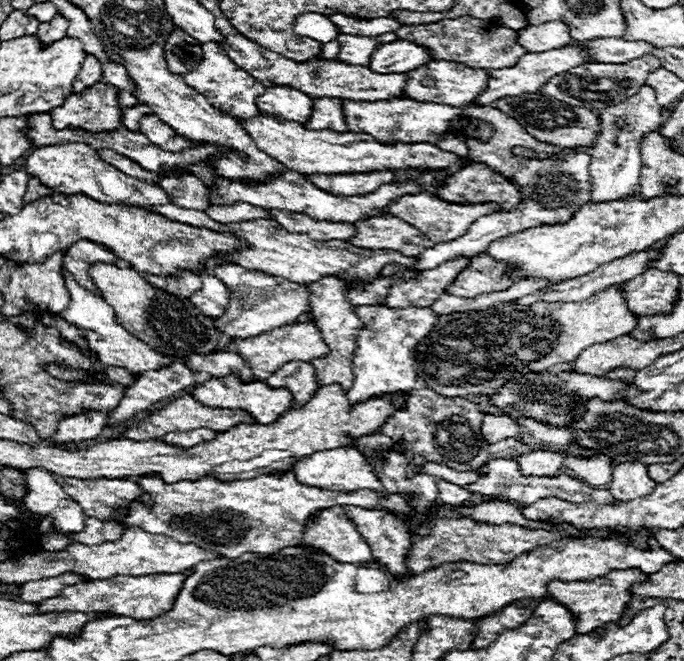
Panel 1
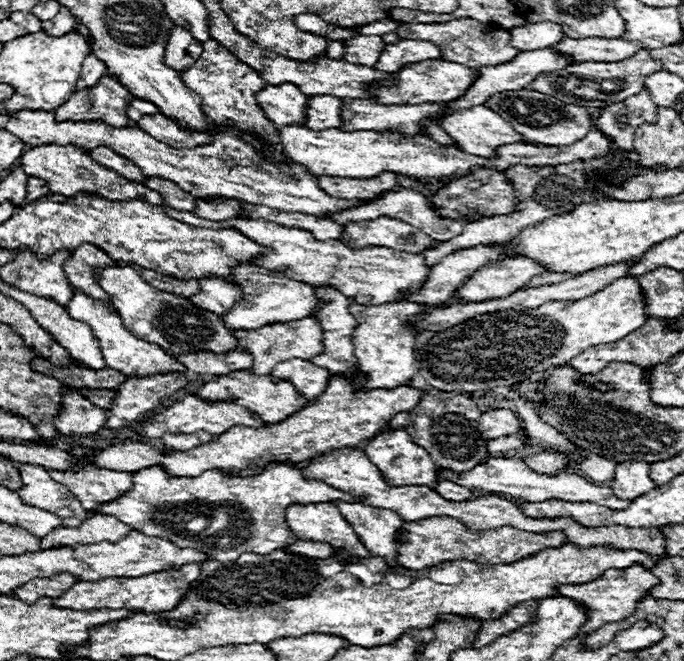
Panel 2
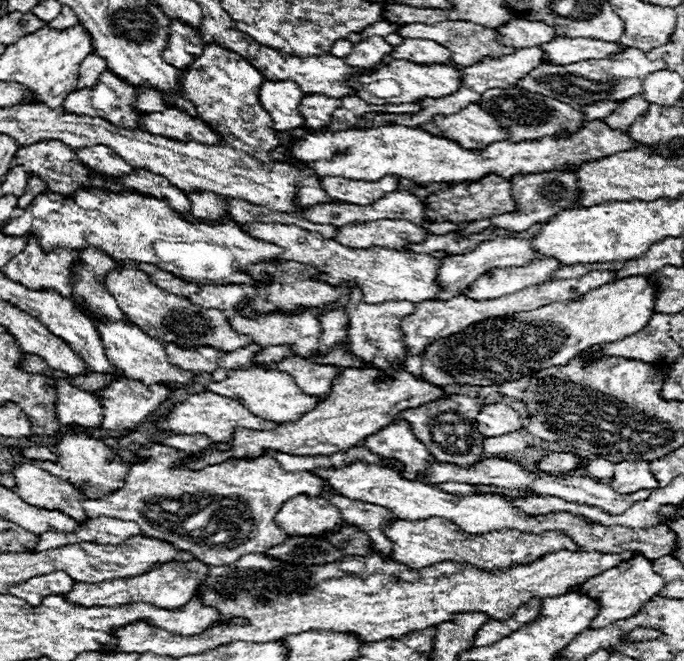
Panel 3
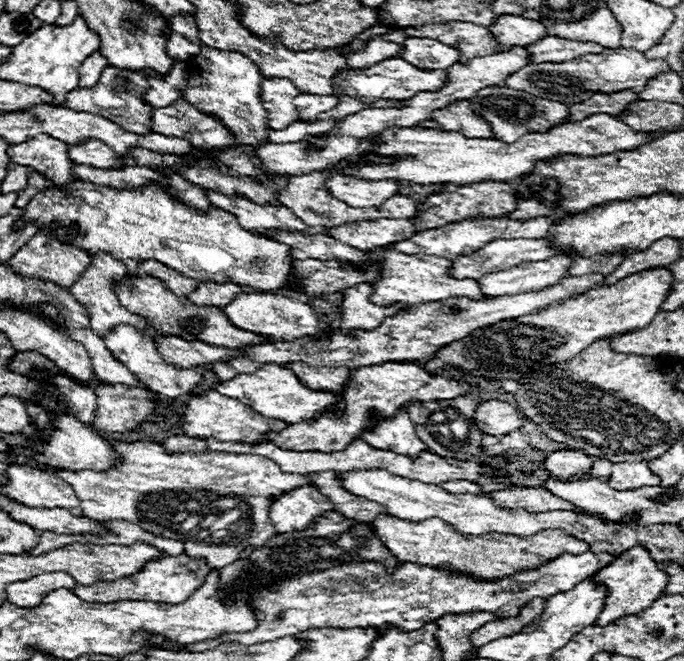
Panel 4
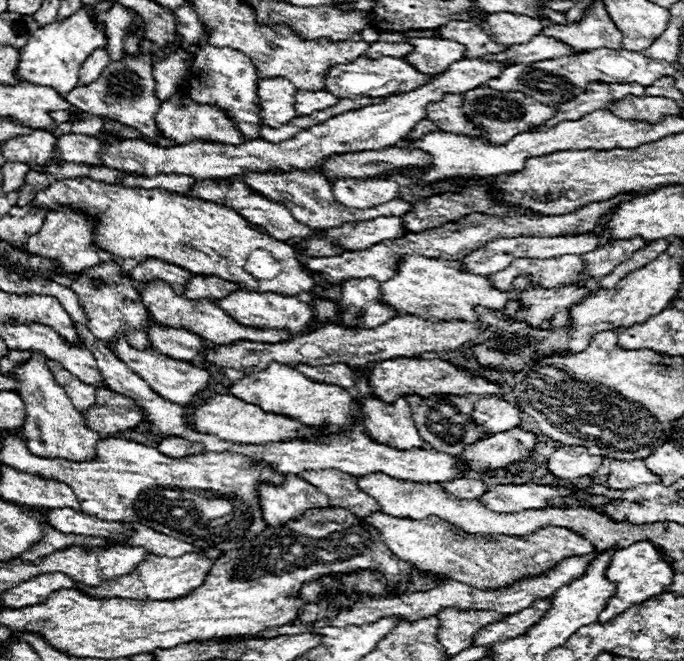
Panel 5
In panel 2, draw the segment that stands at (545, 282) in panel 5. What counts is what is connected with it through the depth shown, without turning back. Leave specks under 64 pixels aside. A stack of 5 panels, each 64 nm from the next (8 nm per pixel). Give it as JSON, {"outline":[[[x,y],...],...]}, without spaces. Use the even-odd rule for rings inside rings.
{"outline":[[[506,258],[502,262],[490,262],[478,268],[472,278],[456,290],[456,296],[472,302],[502,298],[522,288],[532,276],[542,272],[542,266],[534,266],[534,262],[528,258]]]}

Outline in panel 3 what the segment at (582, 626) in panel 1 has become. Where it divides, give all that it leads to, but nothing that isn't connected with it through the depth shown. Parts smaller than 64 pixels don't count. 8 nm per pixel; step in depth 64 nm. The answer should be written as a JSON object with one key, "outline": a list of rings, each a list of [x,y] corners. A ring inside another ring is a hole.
{"outline":[[[638,554],[638,558],[634,558],[634,562],[626,562],[626,566],[618,566],[618,570],[604,570],[602,574],[598,574],[598,578],[590,578],[590,582],[584,582],[582,586],[574,586],[568,592],[582,592],[582,594],[598,600],[600,610],[588,626],[588,628],[596,630],[596,628],[604,628],[616,620],[634,616],[648,600],[652,600],[658,594],[658,590],[662,590],[662,586],[664,586],[664,580],[658,574],[654,574],[652,562],[646,560],[642,554]]]}

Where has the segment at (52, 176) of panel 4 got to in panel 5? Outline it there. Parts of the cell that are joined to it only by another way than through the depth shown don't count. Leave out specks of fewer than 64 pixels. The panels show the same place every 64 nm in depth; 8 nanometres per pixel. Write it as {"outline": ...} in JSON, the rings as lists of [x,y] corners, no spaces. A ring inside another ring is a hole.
{"outline":[[[36,130],[30,136],[2,142],[2,154],[6,160],[36,164],[36,166],[46,166],[50,162],[62,164],[62,160],[52,154],[54,148],[56,148],[56,138],[44,130]]]}

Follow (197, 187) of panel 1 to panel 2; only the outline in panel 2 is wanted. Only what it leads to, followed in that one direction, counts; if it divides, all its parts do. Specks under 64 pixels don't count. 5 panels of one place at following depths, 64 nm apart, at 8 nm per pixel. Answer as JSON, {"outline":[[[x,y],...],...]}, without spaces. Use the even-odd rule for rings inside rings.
{"outline":[[[152,176],[144,182],[144,186],[150,186],[154,190],[158,190],[164,198],[164,204],[170,208],[178,208],[178,210],[194,210],[196,208],[196,196],[192,196],[190,192],[184,192],[176,182],[166,180],[166,178],[158,178]]]}

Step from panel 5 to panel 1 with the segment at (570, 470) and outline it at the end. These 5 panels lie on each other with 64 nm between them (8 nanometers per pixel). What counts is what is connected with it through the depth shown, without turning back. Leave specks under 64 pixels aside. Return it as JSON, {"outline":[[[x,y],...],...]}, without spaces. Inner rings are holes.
{"outline":[[[538,450],[516,458],[518,468],[524,476],[556,476],[562,468],[562,456],[550,450]]]}

